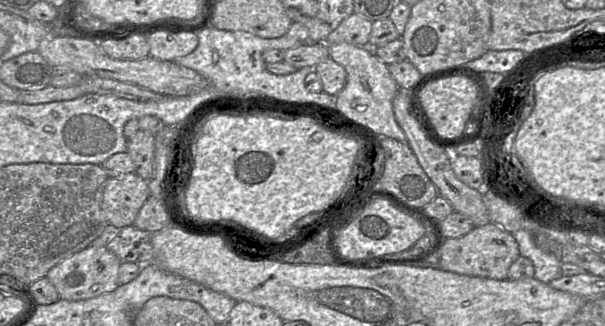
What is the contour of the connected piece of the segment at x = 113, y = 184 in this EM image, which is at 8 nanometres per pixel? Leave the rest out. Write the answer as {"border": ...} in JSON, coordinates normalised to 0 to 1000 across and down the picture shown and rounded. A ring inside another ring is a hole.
{"border":[[[225,528],[180,543],[172,564],[167,641],[179,687],[200,702],[220,690],[246,601],[243,555]]]}

